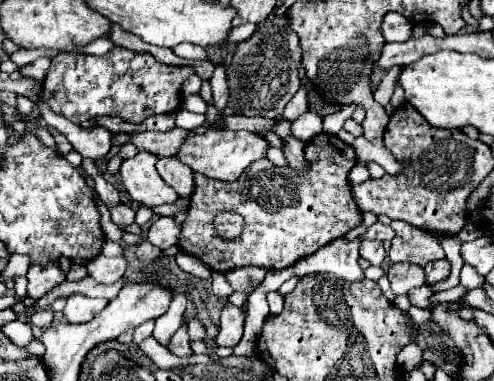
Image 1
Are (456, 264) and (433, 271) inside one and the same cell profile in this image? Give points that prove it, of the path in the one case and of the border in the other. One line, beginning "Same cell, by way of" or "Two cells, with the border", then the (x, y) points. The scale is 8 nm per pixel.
Two cells, with the border (432, 284), (437, 284), (438, 282), (446, 281), (449, 278), (451, 272), (451, 264), (449, 260), (446, 259)

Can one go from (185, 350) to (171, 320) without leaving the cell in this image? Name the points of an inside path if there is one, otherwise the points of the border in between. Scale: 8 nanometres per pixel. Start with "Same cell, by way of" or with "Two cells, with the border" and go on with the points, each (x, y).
Two cells, with the border (168, 348), (171, 342), (171, 338), (174, 336), (174, 333), (182, 325)

